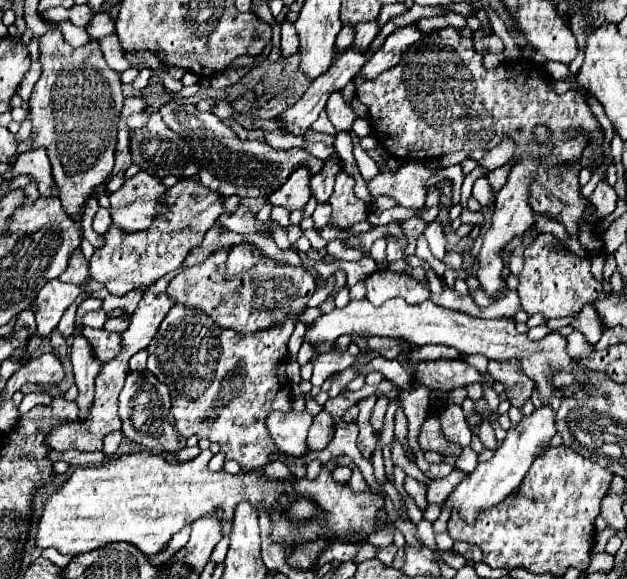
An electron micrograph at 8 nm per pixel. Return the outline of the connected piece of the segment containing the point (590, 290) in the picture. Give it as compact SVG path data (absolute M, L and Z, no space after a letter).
M540 233L524 251L525 267L519 275L519 297L521 307L529 313L541 313L549 317L567 317L581 311L589 301L597 301L601 283L591 275L589 259L579 259L570 250L555 247L557 238L549 233Z

